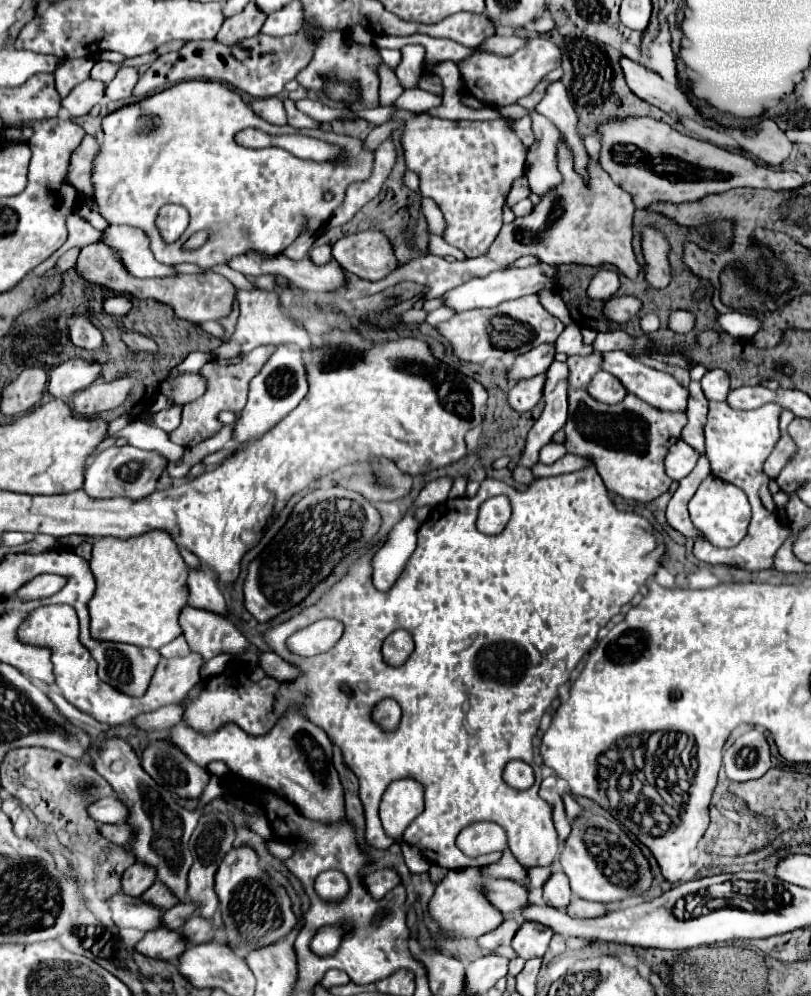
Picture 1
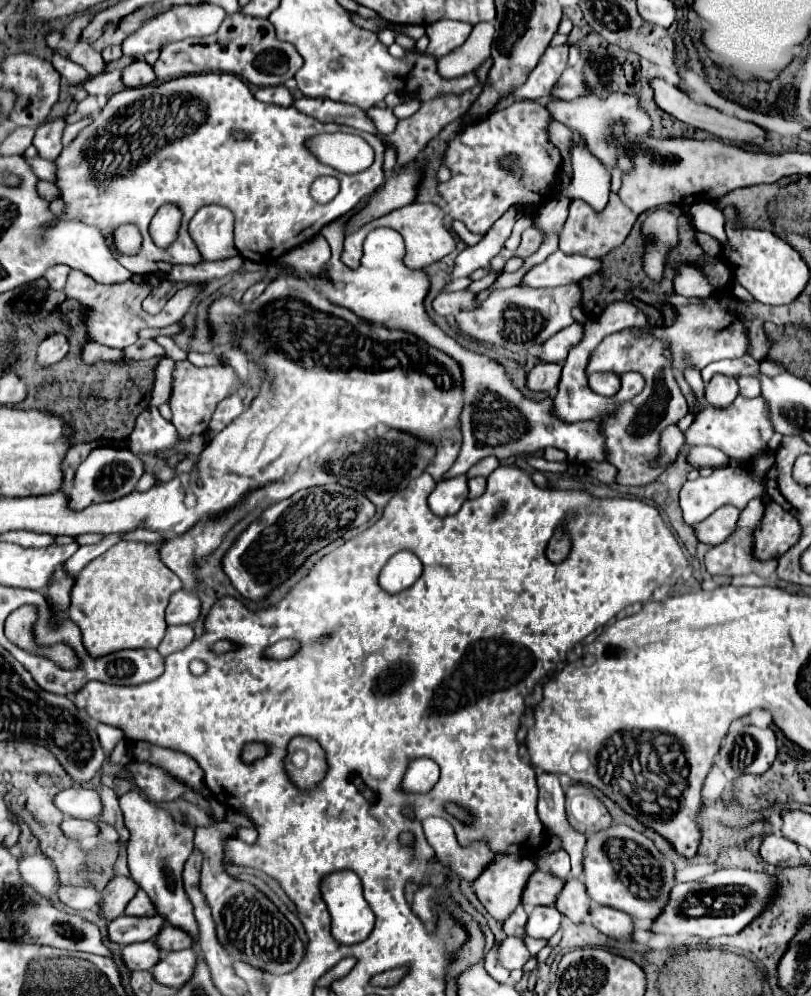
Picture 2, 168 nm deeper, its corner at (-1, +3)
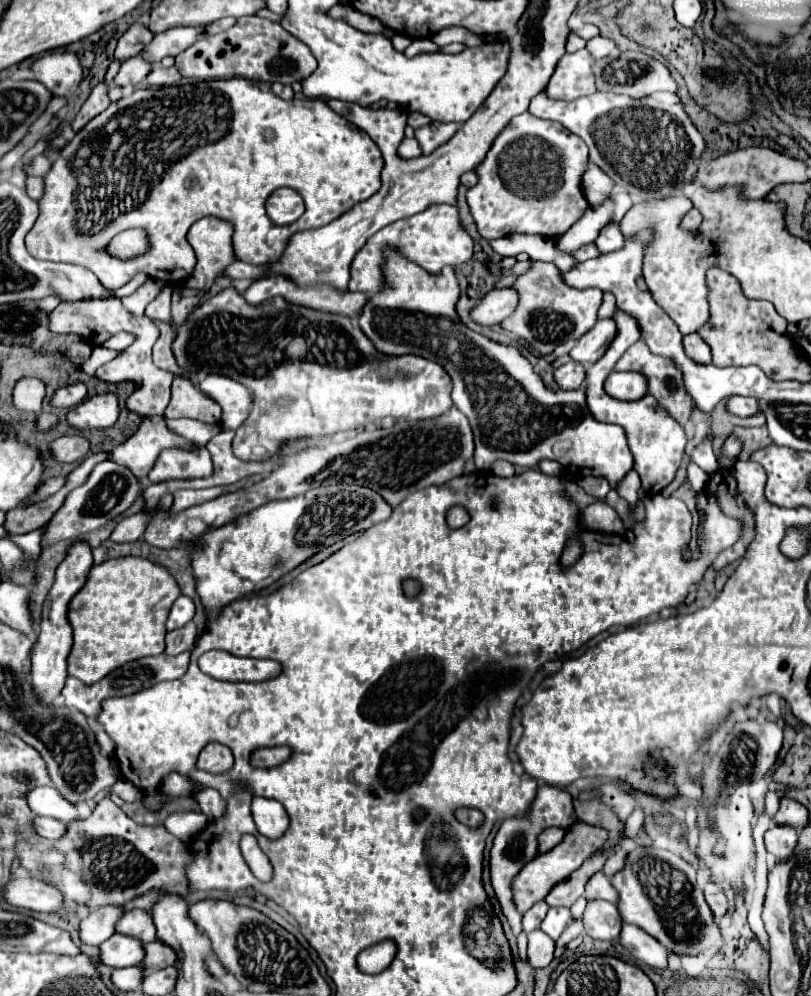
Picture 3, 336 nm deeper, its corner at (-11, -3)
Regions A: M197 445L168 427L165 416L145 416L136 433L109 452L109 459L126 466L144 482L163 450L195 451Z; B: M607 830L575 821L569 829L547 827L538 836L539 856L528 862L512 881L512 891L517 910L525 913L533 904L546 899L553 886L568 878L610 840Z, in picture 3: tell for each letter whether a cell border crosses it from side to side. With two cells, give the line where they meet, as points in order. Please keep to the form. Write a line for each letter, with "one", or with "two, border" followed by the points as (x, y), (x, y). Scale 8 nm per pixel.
A: one
B: two, border (567, 829), (557, 844), (539, 853)

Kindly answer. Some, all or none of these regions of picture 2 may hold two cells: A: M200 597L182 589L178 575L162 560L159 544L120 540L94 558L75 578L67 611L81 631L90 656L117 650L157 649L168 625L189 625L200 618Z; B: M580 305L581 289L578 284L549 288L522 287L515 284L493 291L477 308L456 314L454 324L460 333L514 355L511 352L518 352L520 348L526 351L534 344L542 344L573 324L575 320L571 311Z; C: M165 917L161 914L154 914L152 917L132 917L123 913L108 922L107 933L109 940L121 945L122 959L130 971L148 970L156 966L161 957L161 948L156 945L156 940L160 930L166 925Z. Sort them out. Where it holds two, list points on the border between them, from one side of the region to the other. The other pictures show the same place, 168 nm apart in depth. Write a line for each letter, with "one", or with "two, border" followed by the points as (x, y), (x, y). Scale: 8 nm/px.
A: two, border (181, 589), (177, 589), (170, 596), (165, 608), (164, 618), (167, 625)
B: one
C: two, border (154, 939), (149, 938), (143, 941), (135, 941), (122, 947)

